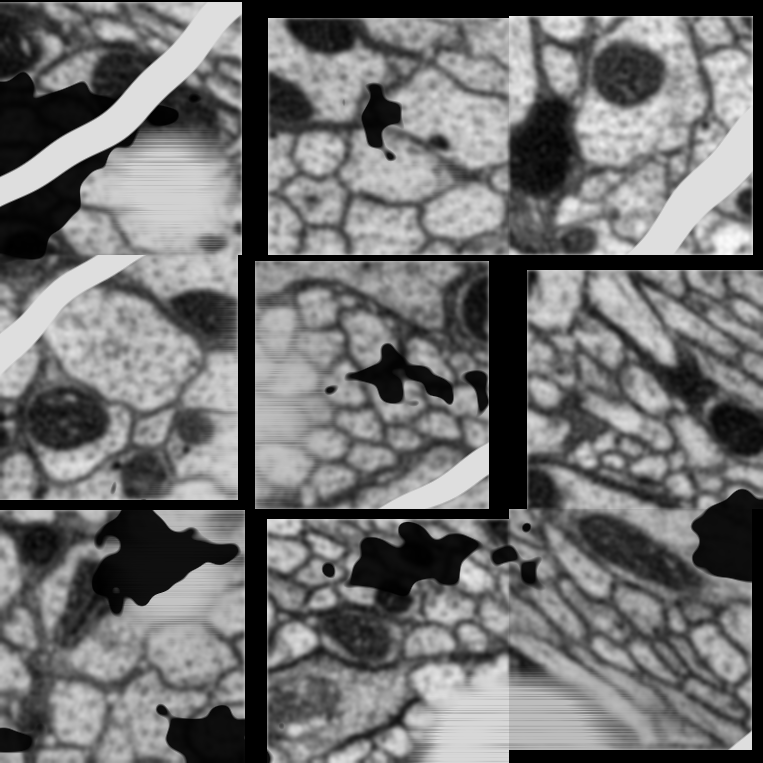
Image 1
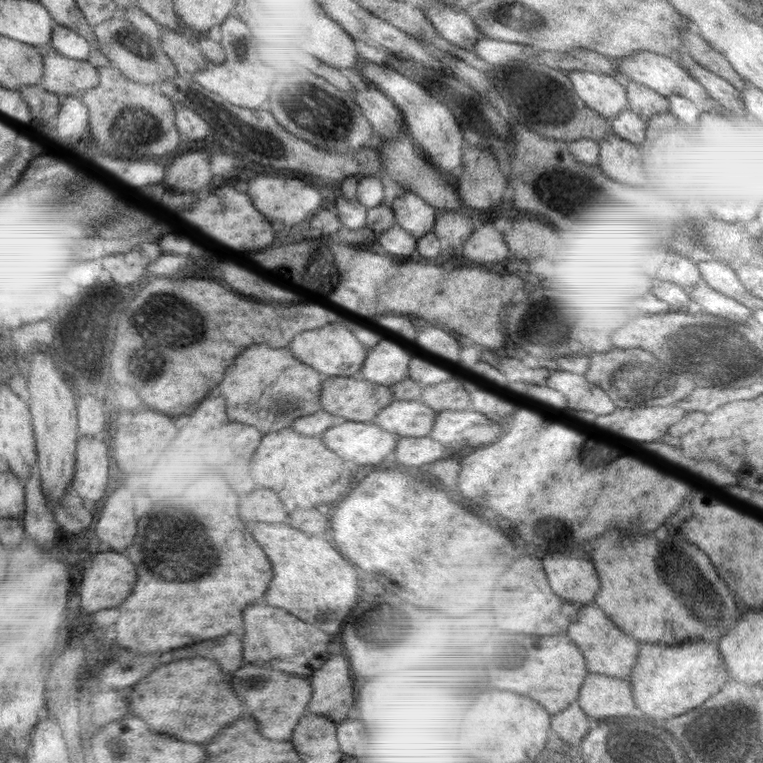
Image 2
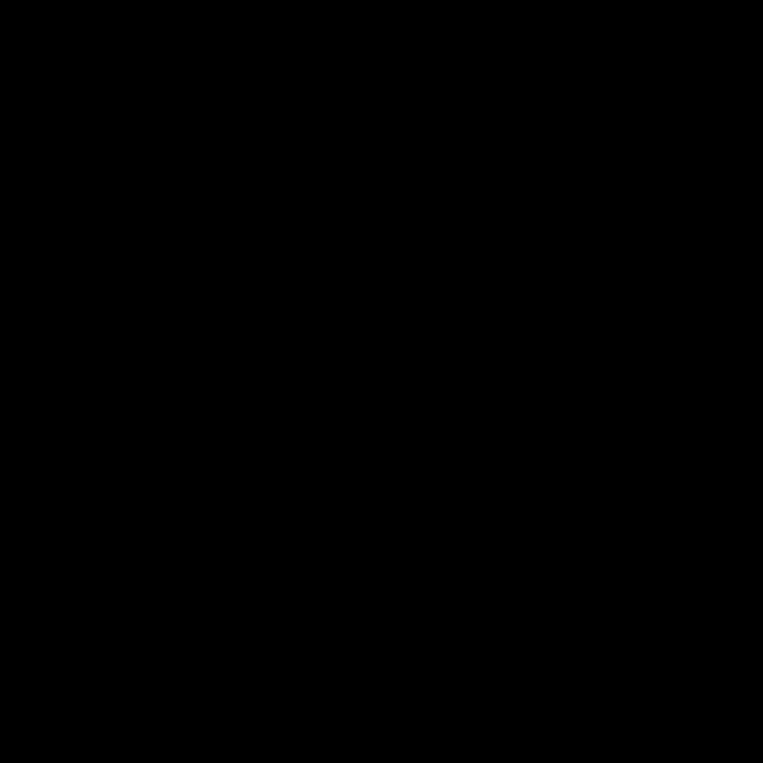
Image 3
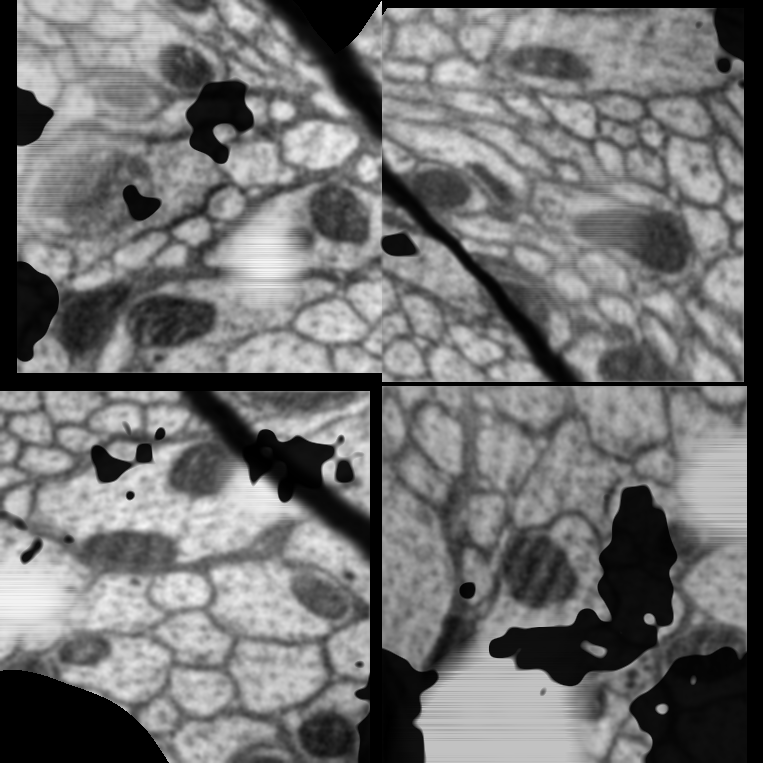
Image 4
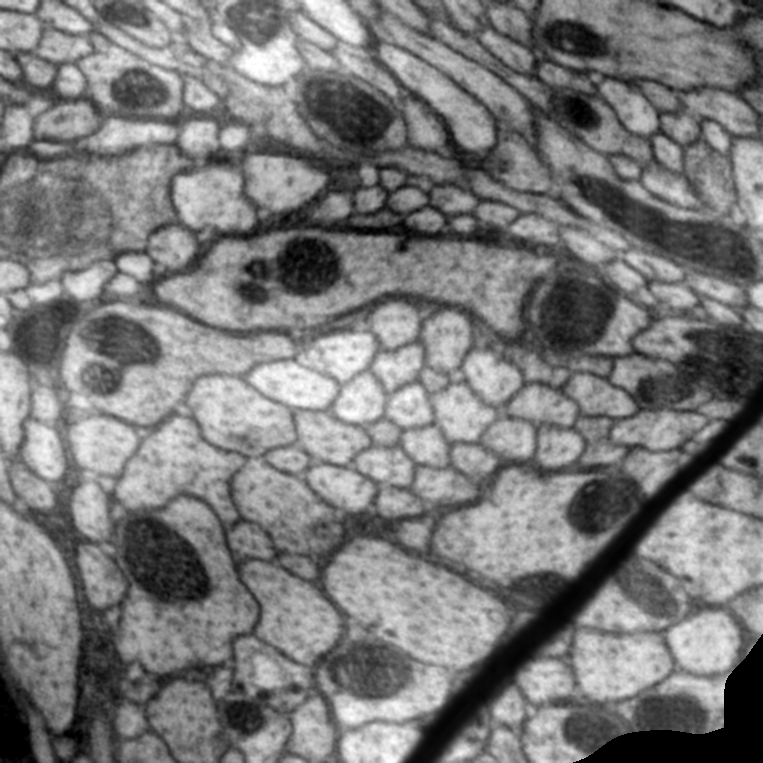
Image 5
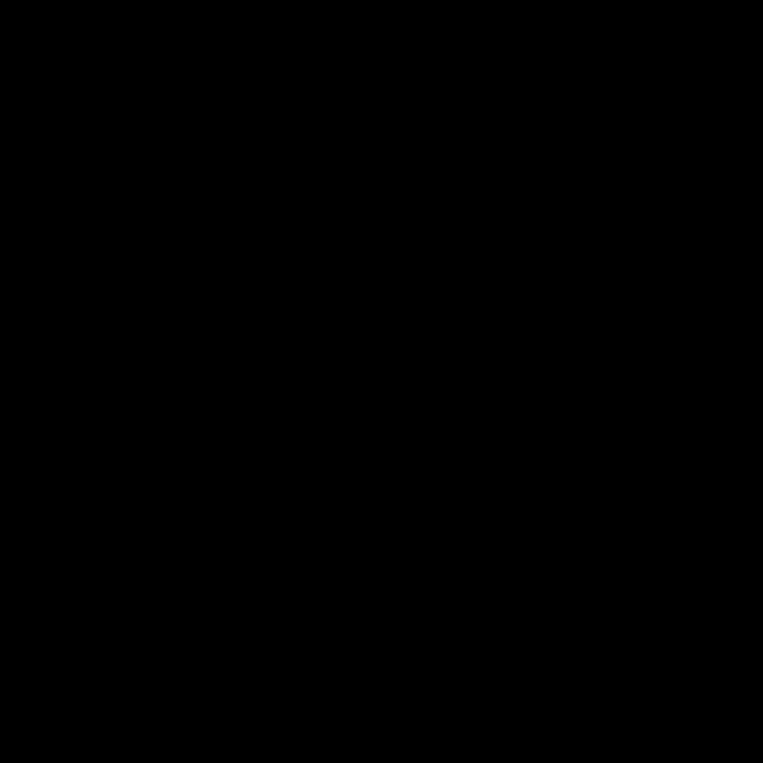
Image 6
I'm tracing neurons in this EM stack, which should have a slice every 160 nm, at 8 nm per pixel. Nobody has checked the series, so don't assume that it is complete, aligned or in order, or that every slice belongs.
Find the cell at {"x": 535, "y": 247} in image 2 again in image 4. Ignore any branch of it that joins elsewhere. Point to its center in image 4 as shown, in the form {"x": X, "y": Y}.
{"x": 532, "y": 261}

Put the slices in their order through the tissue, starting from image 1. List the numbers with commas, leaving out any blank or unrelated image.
1, 4, 5, 2

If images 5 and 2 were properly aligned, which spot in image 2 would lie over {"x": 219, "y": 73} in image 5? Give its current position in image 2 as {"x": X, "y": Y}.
{"x": 206, "y": 102}

